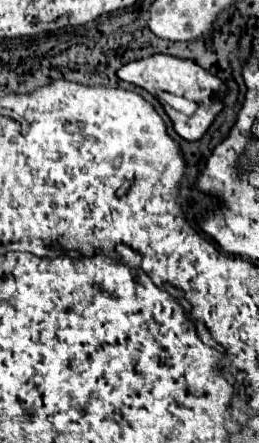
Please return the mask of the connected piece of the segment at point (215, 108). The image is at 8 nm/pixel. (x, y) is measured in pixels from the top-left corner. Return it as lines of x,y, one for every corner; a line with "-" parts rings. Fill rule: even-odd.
157,53
157,55
151,55
151,57
145,57
145,59
139,59
139,61
131,61
127,65
123,65
119,71
117,71
119,79
123,81
129,81
137,87
143,87
147,89
151,95
155,95
157,91
169,91
173,95
181,95
185,99
191,99
191,101
197,101
199,109
193,113
193,115
183,115
179,111
173,111
169,109
171,113
167,113
175,125
175,131
187,139
187,141
197,141
205,135
205,131
211,127
211,123
215,121
215,117
221,113
223,109
223,91
225,91
225,83
215,77
213,73
209,73
207,69
203,69
201,65
197,65
195,61
191,59
177,59
173,55
163,55
163,53

